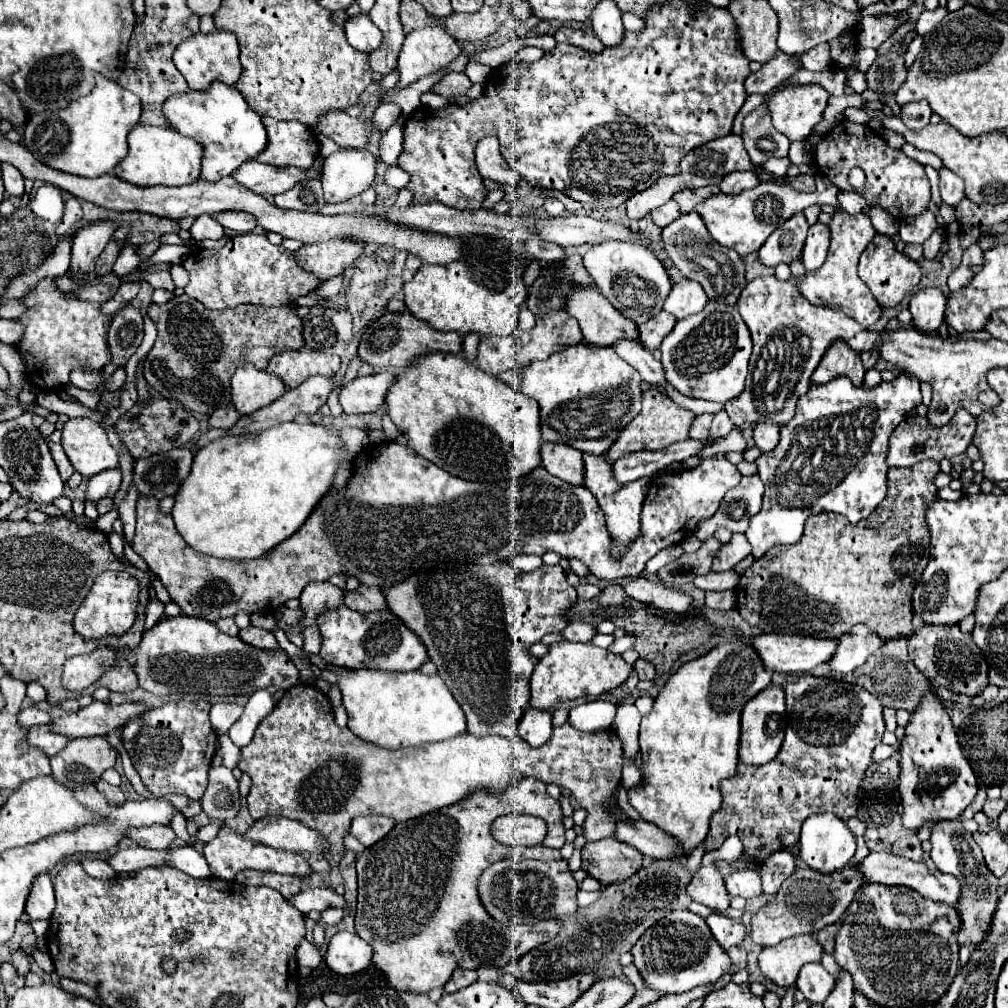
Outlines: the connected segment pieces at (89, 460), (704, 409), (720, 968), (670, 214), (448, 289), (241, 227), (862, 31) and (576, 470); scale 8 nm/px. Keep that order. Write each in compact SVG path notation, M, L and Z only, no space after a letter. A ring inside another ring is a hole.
M71 418L63 428L61 446L73 468L85 478L119 464L117 452L109 444L105 430L89 418Z
M670 384L665 385L664 388L668 397L670 397L678 405L691 410L695 415L703 413L712 413L715 415L722 409L724 410L723 406L716 402L687 397L675 390L675 388L673 388Z
M675 910L657 926L651 926L637 940L631 954L647 986L665 994L679 994L707 982L717 982L731 966L729 954L717 944L707 922L689 910Z
M669 200L665 202L663 206L655 208L651 212L651 220L659 226L659 228L665 228L667 224L671 224L673 220L677 220L681 214L679 214L679 206L675 206L675 200Z
M469 236L465 238L461 260L449 266L421 266L413 280L405 282L405 306L415 318L421 318L439 332L507 336L517 328L519 306L527 296L523 284L525 266L527 254L521 246L485 236Z
M235 210L211 214L211 218L215 218L223 228L233 230L233 232L251 232L257 226L257 222L255 222L255 218L251 218L251 214L247 216L243 212L235 212Z
M891 14L865 16L857 28L859 48L877 48L889 34L899 28L899 22Z
M545 442L541 446L543 468L549 474L561 478L563 482L571 482L573 486L583 486L583 454L567 444L551 444Z

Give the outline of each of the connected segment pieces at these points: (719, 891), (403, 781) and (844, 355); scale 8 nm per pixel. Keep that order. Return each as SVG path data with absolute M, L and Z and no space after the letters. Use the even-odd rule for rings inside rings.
M715 864L701 866L693 874L693 880L689 882L687 892L695 902L701 902L717 912L725 912L729 908L729 894L725 890L723 876L715 868Z
M297 684L285 692L275 710L259 724L253 740L241 748L241 760L237 768L251 776L251 790L247 796L249 812L255 820L267 816L285 816L305 826L323 832L327 840L325 854L343 854L343 838L349 834L351 820L355 816L365 814L381 814L393 818L395 822L405 822L417 816L423 816L431 810L439 810L443 806L455 804L463 800L473 790L505 790L511 784L511 778L533 776L543 780L545 784L553 782L561 788L567 788L573 798L587 810L587 820L583 824L587 842L603 840L615 832L617 814L609 814L603 810L603 804L609 802L615 794L615 788L621 780L623 766L623 750L621 742L611 730L603 734L579 734L579 730L571 730L567 722L559 728L553 728L553 734L547 744L541 748L531 748L523 740L507 740L503 736L471 736L459 734L451 740L429 742L423 746L415 746L409 750L383 750L375 744L363 742L349 728L339 728L333 718L333 708L329 698L311 684Z
M835 342L835 346L827 350L827 354L823 356L823 362L819 362L819 366L815 368L815 374L811 376L811 382L827 384L837 376L847 376L853 382L853 386L861 386L865 376L865 368L861 364L859 354L855 354L855 350L847 350L843 342Z

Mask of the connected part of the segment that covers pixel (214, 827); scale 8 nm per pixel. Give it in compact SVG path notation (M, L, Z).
M211 822L211 824L207 824L207 826L201 826L201 828L197 830L195 838L205 844L205 842L211 842L211 840L217 836L217 832L219 832L219 824L217 824L217 822Z

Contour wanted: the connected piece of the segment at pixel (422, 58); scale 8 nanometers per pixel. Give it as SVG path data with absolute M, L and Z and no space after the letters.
M427 26L407 34L399 54L399 88L417 82L423 76L435 74L449 66L459 54L461 46L441 26Z

